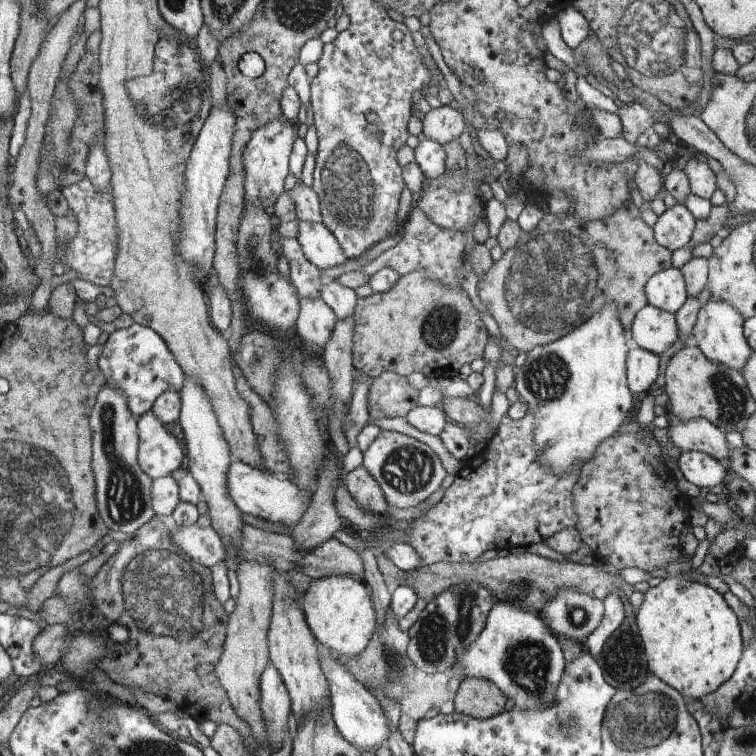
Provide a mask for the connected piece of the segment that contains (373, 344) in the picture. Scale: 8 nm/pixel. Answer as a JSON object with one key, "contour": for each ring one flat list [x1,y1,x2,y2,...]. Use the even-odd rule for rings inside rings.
{"contour":[[416,270,403,275,396,285,386,293,375,293,358,300,355,312,353,336,353,367,372,378,391,371,408,377,412,373,428,371,459,371,460,366,471,364,484,354,488,331,484,328,476,308,462,289,450,289,437,279,432,279,424,270]]}

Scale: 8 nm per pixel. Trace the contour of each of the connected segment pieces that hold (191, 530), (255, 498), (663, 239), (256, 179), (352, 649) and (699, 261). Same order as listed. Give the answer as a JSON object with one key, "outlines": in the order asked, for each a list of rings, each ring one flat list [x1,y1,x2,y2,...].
{"outlines":[[[196,522,188,527,180,525,176,532,170,534,174,544,178,544,183,552,206,567,218,565,225,560,226,546,220,534,212,527,203,528]],[[235,459,232,460,228,470,228,494,242,513,290,527,300,523,309,504,312,503,312,494,306,493,304,489,298,489,287,477,270,472,264,473,252,465,243,464]],[[684,205,674,206,664,212,654,228,657,244,674,252,688,246,693,236,696,220]],[[284,116,279,120,272,120,265,127,261,127,253,133,252,139,249,141,248,147,243,153,245,166,245,199,248,203,253,203,256,199,261,201,262,207,268,208,276,202,276,198,284,192,284,178,288,176,288,156,292,151,292,142,294,142,294,132,292,126]],[[352,575,330,576,310,584,301,597,302,608,306,608,306,620,314,628,314,637,334,654,355,658,369,647,376,630,376,616,370,596,362,582]],[[689,256,688,261,680,270,685,276,689,296,696,297,701,308,704,308,712,296,707,285,709,278,708,259,702,256,698,258]]]}

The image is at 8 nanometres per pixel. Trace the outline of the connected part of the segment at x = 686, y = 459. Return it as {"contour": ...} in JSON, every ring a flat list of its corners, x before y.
{"contour":[[699,451,682,453,678,465,686,480,703,490,722,483,728,471,726,463]]}

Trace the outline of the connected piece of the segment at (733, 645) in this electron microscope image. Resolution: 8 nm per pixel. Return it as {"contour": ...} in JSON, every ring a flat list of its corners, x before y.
{"contour":[[682,576,667,577,658,586,650,588,636,611,635,618,651,673,671,688,677,689,688,701,700,701,726,683,734,674,734,670,737,670,740,656,743,656,742,650,745,650,742,648,744,644,740,636,739,619,729,608,729,604,724,602,724,598,710,586,698,584,697,581,688,582,688,579,683,579]]}

